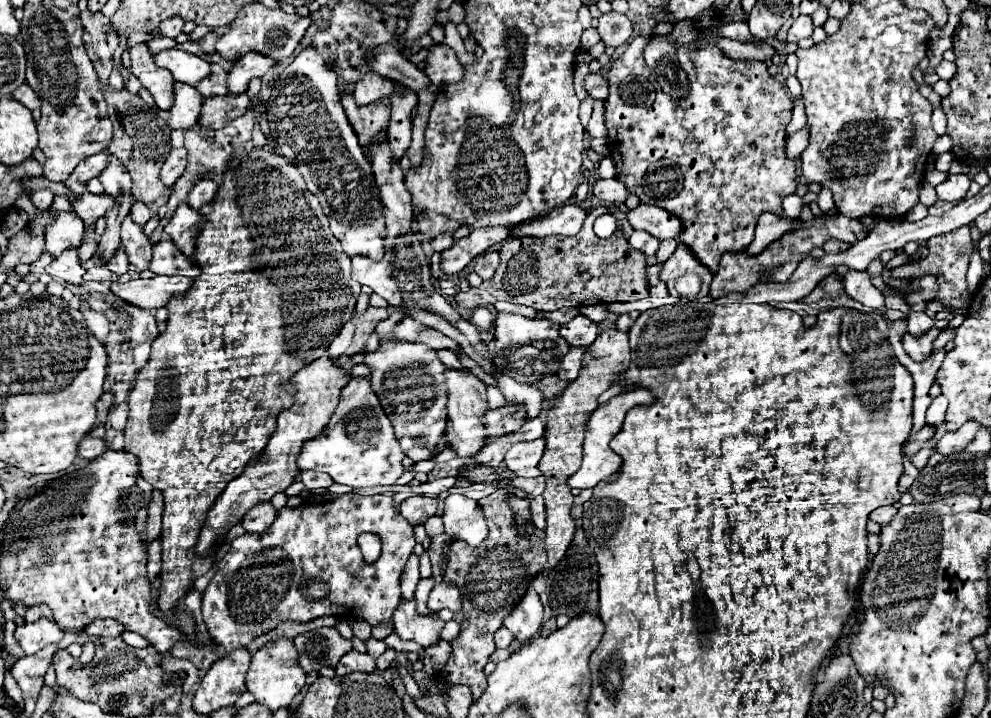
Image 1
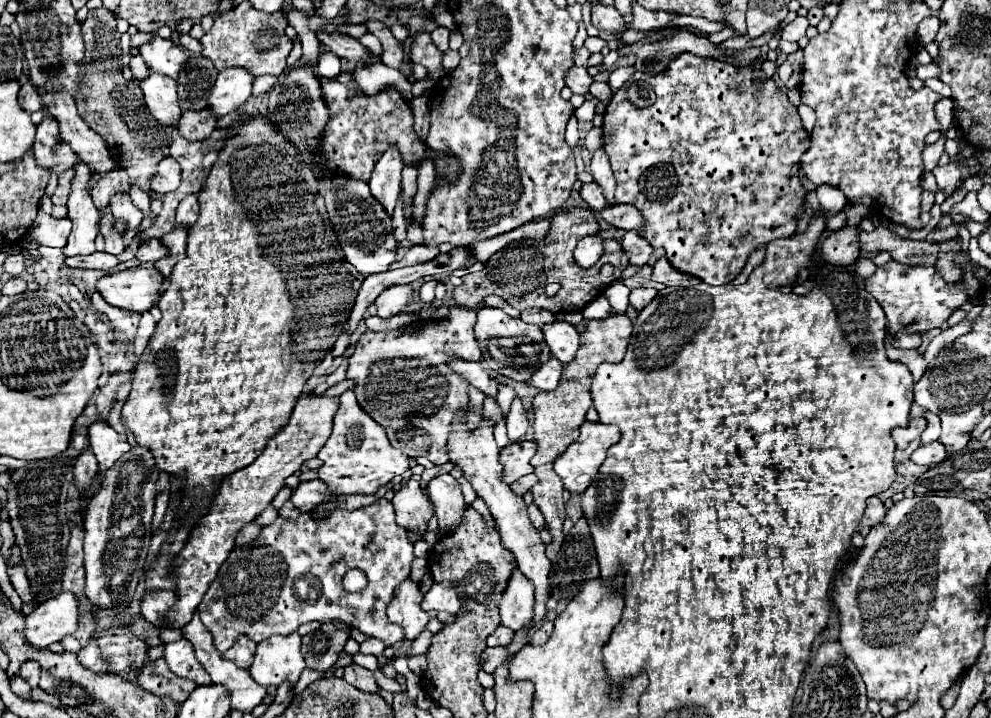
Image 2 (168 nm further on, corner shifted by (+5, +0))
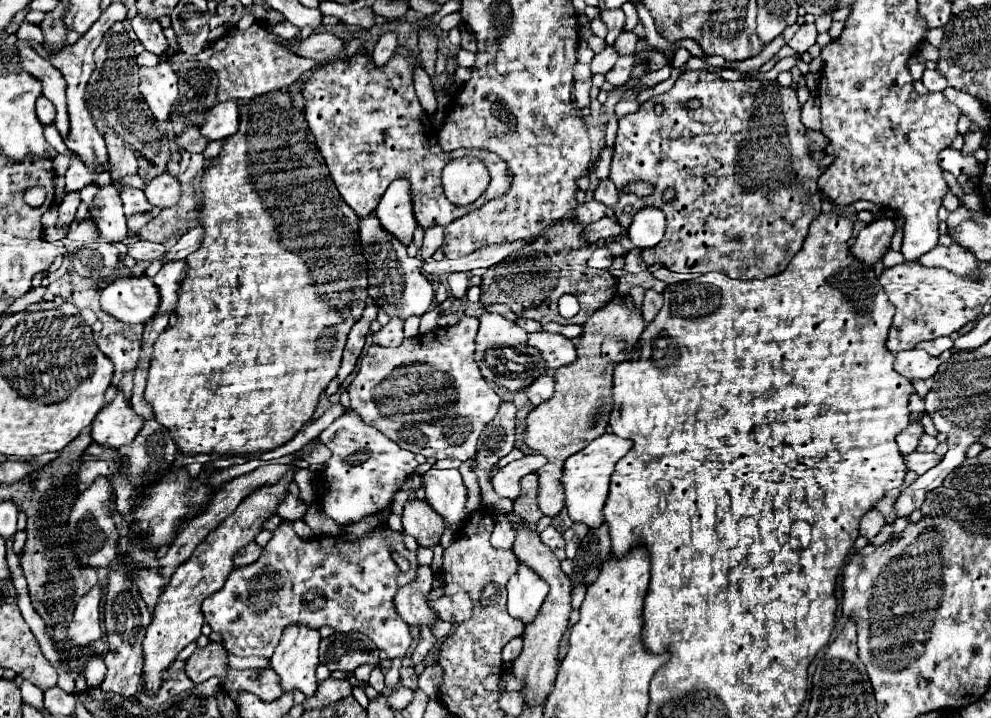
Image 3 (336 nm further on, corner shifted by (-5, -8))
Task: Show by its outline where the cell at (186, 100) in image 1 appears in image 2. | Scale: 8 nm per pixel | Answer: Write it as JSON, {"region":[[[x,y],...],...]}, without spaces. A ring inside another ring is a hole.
{"region":[[[149,73],[149,77],[139,83],[139,87],[145,95],[145,105],[161,125],[171,125],[173,121],[179,121],[181,109],[177,101],[175,79],[163,77],[163,73]]]}

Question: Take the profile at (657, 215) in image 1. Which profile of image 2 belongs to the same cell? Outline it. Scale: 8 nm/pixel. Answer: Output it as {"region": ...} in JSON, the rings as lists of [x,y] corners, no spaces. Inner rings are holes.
{"region":[[[609,205],[599,215],[611,227],[617,227],[617,229],[623,229],[623,231],[641,229],[641,225],[643,225],[643,217],[633,205]]]}

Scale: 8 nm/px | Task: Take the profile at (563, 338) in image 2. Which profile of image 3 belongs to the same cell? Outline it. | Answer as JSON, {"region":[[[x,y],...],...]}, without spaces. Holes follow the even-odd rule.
{"region":[[[531,333],[529,345],[537,347],[543,353],[549,369],[559,369],[577,361],[577,349],[571,339],[555,333]]]}

